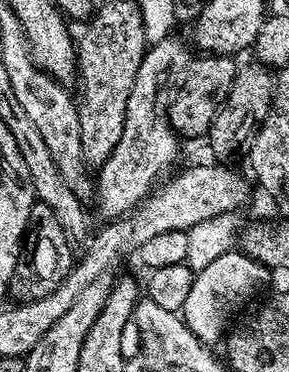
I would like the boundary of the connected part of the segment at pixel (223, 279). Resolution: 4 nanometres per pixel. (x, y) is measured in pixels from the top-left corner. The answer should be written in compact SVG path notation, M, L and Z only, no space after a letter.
M233 250L222 254L222 258L210 262L206 270L196 273L194 286L190 286L190 294L182 309L185 326L204 344L216 346L219 340L221 343L226 336L224 324L233 323L232 315L267 282L268 275L270 272L265 265L242 251Z

